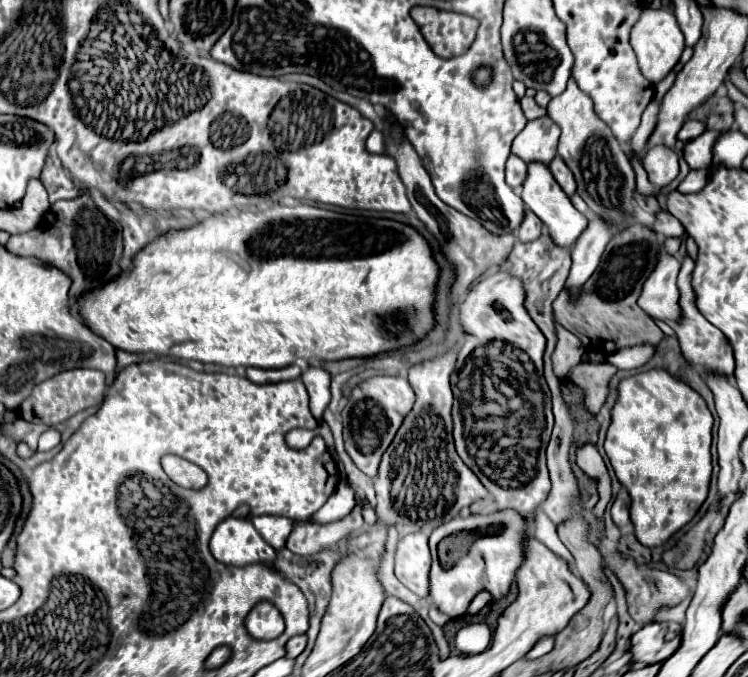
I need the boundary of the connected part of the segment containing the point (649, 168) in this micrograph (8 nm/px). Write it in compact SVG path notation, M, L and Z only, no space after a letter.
M654 146L652 150L646 152L644 156L644 168L648 172L648 180L662 188L666 184L670 184L678 172L680 172L680 160L678 160L678 154L668 148L668 146Z

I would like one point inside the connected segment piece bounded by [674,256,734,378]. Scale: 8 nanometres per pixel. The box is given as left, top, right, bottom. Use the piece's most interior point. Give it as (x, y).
(704, 345)

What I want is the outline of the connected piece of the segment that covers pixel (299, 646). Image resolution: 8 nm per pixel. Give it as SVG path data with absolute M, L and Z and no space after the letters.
M298 634L298 636L292 636L286 644L286 656L288 658L296 658L302 650L306 648L306 634Z

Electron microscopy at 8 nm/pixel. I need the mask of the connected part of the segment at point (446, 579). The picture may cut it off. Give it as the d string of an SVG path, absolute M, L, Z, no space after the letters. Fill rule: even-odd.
M500 510L500 512L492 512L492 514L470 514L470 516L456 516L450 522L438 526L432 536L430 536L430 553L432 557L432 565L430 570L430 594L432 594L432 602L434 606L448 614L450 618L462 616L466 614L472 598L480 592L480 590L488 590L492 594L494 600L500 600L508 594L512 582L516 580L516 572L524 562L524 542L528 538L528 522L516 512L516 510ZM490 524L504 524L504 532L496 534L496 536L482 536L478 538L472 546L470 552L452 568L444 570L440 566L438 560L438 542L454 532L460 530L480 530L484 526Z

